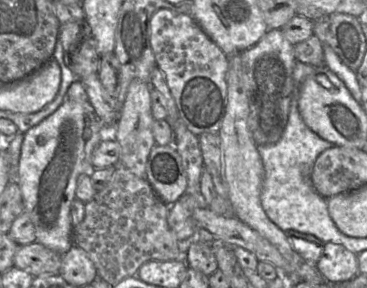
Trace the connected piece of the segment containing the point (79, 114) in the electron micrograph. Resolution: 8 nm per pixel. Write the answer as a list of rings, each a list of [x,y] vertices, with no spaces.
[[[65,99],[55,112],[24,133],[17,182],[22,193],[24,212],[30,215],[35,228],[36,242],[62,255],[73,246],[74,227],[70,211],[76,199],[77,179],[79,175],[94,169],[91,164],[92,152],[106,135],[111,135],[111,128],[102,124],[89,101],[76,102],[69,99]]]

